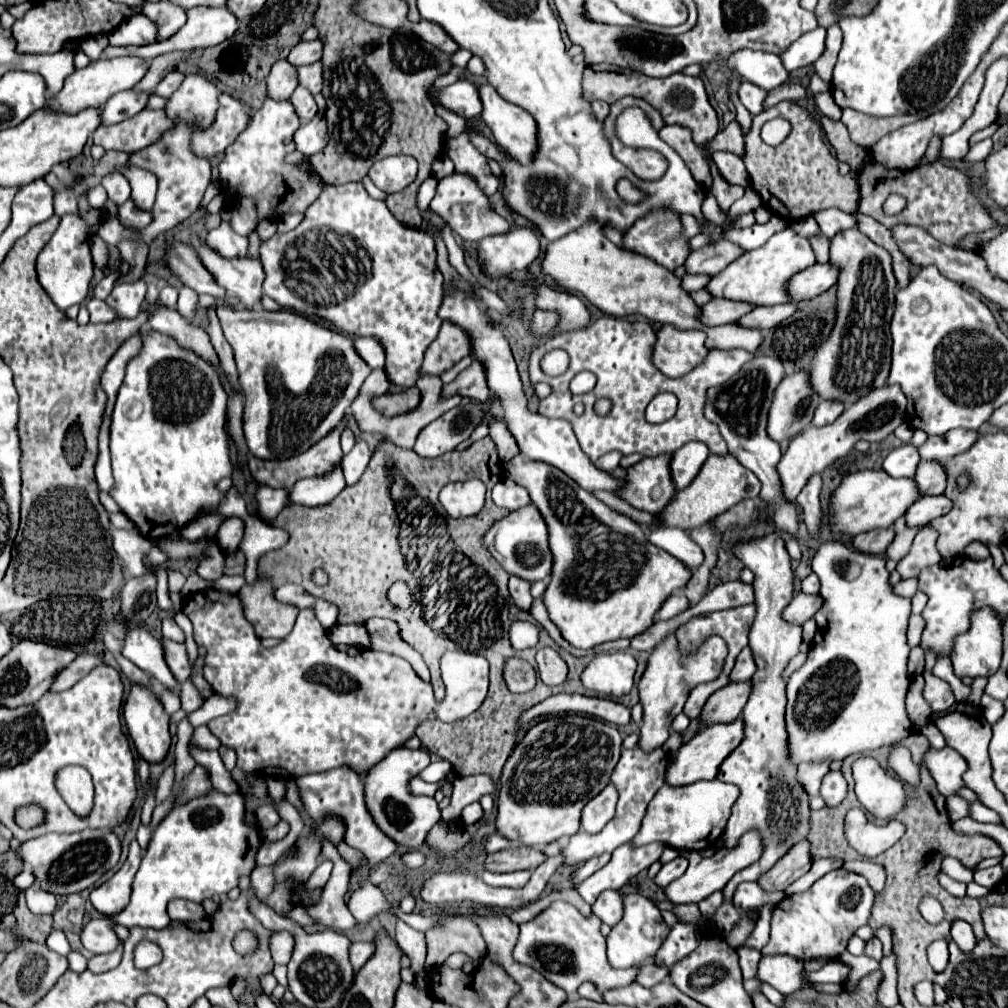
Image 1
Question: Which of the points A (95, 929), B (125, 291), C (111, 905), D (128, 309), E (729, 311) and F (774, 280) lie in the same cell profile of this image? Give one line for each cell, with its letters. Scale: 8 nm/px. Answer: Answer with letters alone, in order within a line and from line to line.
A
B D
C
E
F

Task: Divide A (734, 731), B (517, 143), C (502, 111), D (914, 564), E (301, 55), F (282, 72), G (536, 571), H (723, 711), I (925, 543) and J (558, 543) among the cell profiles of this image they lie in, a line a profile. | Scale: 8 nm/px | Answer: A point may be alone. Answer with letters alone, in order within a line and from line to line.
A
B C
D I
E
F
G
H
J

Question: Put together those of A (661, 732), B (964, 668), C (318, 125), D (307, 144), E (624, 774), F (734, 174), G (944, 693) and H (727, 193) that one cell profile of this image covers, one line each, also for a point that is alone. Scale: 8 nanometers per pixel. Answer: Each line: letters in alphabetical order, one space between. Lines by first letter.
A
B
C D
E
F
G
H

